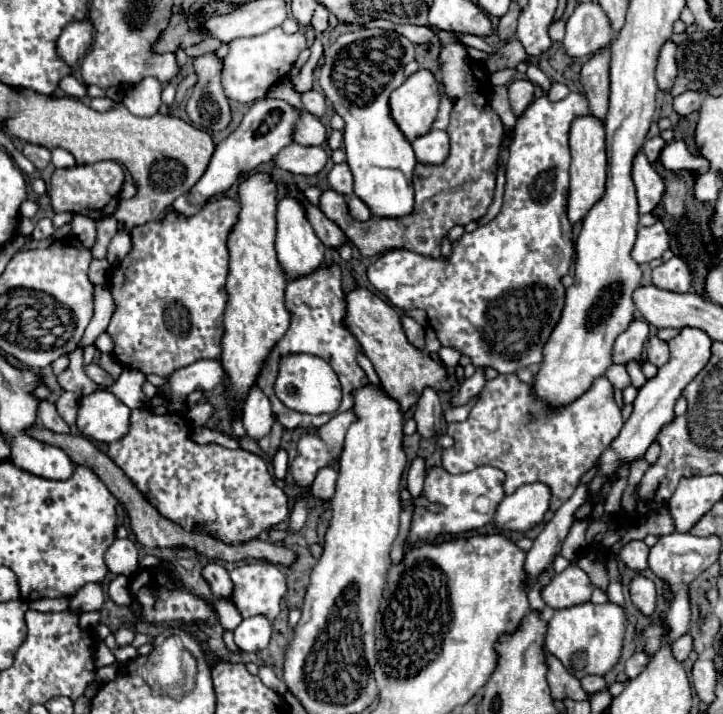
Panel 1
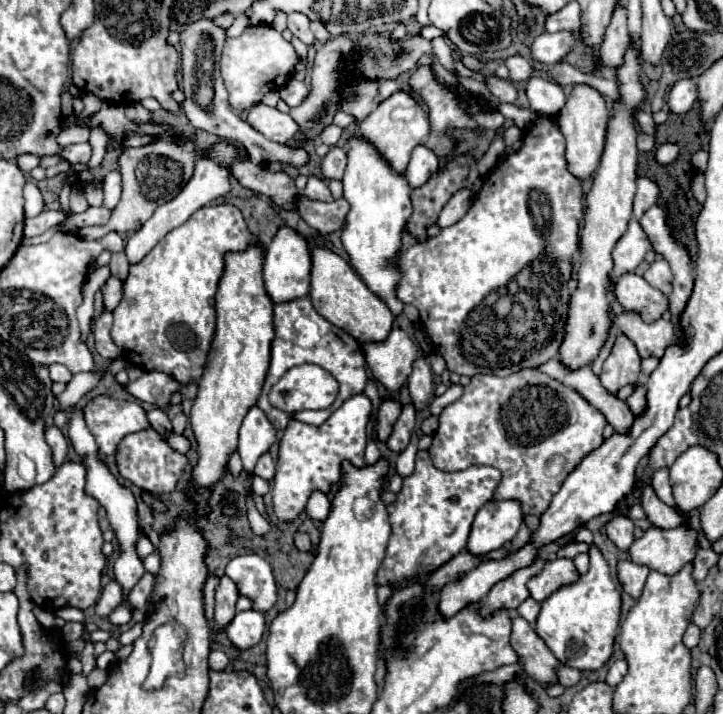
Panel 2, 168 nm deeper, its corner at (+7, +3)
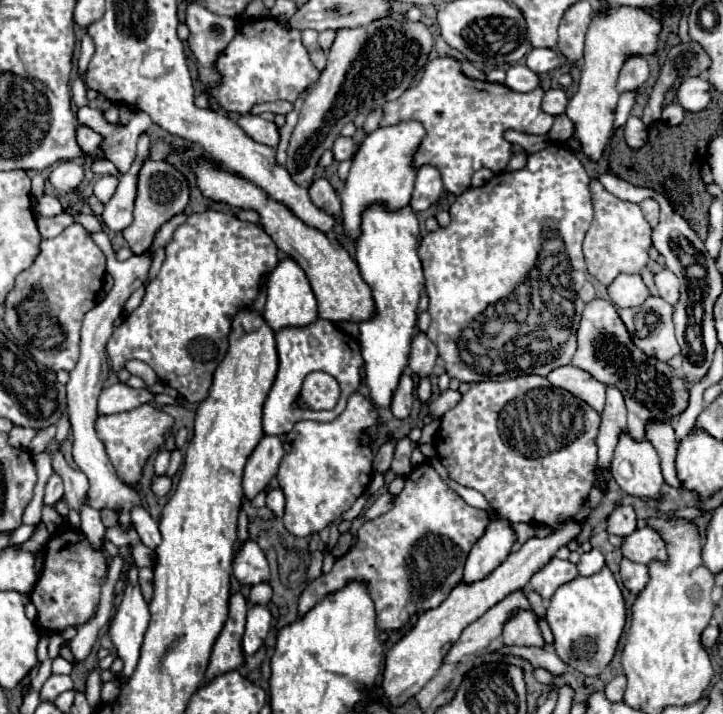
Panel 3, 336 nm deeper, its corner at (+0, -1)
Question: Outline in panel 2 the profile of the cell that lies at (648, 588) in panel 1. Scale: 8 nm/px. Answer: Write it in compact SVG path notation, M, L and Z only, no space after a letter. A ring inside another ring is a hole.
M621 560L621 562L617 564L617 576L619 576L619 582L621 582L621 586L623 586L623 592L627 592L629 596L633 596L635 600L637 600L637 598L641 596L641 592L643 592L647 574L649 574L649 568L647 568L647 566L635 564L635 562L631 562L631 560Z

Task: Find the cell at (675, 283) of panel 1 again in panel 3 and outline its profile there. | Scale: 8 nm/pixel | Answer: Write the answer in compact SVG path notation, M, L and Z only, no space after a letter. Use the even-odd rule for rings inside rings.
M666 268L662 272L658 272L654 276L656 288L660 298L664 298L668 304L676 304L678 302L678 290L680 290L680 280Z

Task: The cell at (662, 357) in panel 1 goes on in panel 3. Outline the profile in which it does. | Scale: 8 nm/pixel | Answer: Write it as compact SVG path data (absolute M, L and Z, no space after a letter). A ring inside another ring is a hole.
M650 296L642 306L620 310L620 318L634 346L662 362L680 354L680 346L674 338L672 310L674 308L658 296Z

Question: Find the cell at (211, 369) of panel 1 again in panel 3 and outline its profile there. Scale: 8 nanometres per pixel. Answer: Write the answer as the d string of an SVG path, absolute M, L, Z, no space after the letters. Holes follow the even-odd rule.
M116 382L102 390L98 398L98 414L116 414L138 408L154 400L154 394L148 388L130 388L128 384Z

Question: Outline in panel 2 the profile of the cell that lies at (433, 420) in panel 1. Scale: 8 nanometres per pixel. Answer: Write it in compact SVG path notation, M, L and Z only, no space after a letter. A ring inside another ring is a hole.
M419 356L413 362L413 372L409 376L407 386L409 386L415 408L421 410L429 402L429 398L433 394L433 374L431 374L431 366L429 366L425 356Z

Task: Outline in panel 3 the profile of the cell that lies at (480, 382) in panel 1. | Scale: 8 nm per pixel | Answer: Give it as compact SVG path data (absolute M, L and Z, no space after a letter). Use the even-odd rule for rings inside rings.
M432 420L430 424L426 424L426 426L422 428L422 438L420 438L420 442L434 442L438 428L440 428L440 420Z

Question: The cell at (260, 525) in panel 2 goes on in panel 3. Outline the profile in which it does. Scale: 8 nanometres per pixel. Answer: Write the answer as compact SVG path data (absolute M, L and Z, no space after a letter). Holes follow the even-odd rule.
M264 434L264 438L254 448L254 452L250 454L246 468L244 468L242 488L244 488L244 496L248 500L254 500L258 492L268 488L272 476L278 470L282 456L284 456L284 448L282 448L280 438Z

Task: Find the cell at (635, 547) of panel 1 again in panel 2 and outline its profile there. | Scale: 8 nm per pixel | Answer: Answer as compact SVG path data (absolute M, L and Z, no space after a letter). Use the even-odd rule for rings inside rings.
M615 514L611 518L611 522L607 522L607 526L605 526L609 540L621 550L629 550L631 542L635 540L633 538L633 528L635 528L633 522L623 514Z

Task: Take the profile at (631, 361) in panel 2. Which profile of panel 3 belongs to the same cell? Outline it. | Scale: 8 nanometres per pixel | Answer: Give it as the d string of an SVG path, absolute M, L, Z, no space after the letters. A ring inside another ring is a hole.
M608 386L606 392L606 408L602 412L602 424L600 434L596 438L598 450L600 450L600 466L598 468L610 468L610 460L618 442L620 430L626 426L626 404L624 396L616 386Z

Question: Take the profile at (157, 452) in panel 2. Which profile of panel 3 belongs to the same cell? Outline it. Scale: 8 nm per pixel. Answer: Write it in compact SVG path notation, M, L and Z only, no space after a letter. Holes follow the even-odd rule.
M154 476L152 478L152 492L158 496L158 498L162 498L162 496L166 496L168 492L170 492L170 486L172 486L172 478L170 476Z

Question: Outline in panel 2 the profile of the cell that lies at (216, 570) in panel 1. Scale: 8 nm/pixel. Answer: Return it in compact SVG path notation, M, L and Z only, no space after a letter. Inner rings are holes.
M227 576L221 578L217 592L215 592L215 618L213 618L213 630L225 630L225 626L235 618L235 604L239 598L239 590L235 582Z

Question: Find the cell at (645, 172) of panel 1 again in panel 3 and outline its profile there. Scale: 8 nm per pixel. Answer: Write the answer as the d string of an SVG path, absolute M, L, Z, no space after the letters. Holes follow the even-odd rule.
M646 198L644 202L640 202L640 208L642 208L646 220L650 222L650 226L656 226L656 222L658 222L658 212L660 212L658 202L656 202L654 198Z

